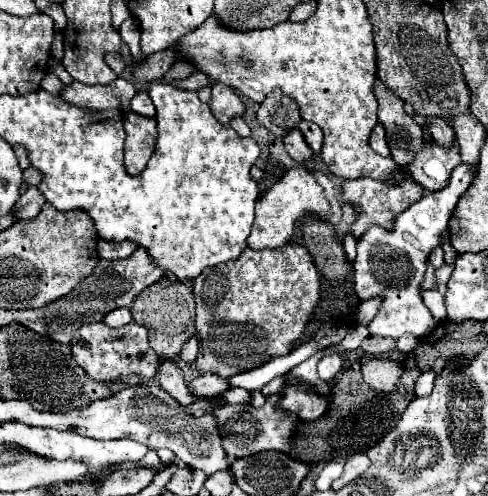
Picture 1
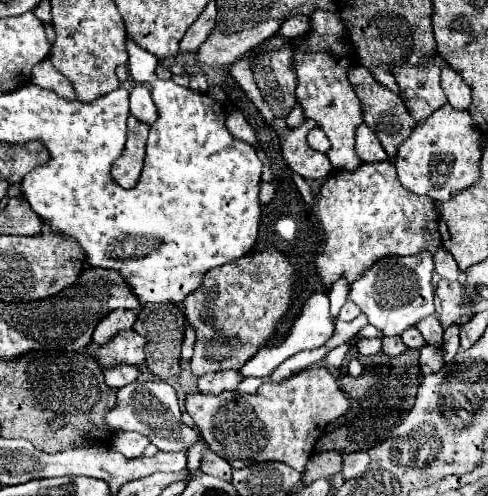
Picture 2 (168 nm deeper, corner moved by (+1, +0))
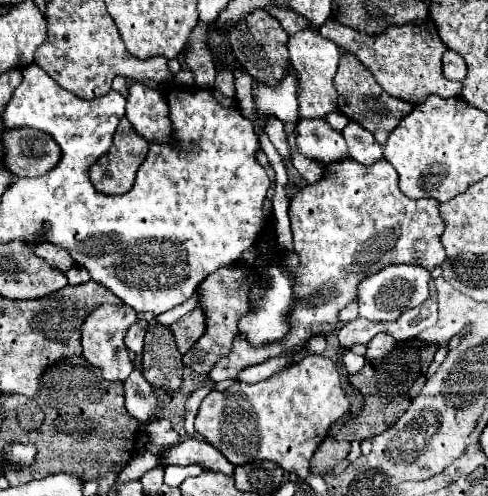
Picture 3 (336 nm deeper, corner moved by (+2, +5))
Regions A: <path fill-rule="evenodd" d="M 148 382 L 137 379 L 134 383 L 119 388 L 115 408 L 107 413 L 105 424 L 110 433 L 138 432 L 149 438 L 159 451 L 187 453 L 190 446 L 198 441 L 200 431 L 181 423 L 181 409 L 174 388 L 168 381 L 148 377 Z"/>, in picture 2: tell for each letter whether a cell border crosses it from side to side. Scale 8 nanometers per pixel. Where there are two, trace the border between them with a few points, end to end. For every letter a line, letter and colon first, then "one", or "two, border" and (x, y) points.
A: one

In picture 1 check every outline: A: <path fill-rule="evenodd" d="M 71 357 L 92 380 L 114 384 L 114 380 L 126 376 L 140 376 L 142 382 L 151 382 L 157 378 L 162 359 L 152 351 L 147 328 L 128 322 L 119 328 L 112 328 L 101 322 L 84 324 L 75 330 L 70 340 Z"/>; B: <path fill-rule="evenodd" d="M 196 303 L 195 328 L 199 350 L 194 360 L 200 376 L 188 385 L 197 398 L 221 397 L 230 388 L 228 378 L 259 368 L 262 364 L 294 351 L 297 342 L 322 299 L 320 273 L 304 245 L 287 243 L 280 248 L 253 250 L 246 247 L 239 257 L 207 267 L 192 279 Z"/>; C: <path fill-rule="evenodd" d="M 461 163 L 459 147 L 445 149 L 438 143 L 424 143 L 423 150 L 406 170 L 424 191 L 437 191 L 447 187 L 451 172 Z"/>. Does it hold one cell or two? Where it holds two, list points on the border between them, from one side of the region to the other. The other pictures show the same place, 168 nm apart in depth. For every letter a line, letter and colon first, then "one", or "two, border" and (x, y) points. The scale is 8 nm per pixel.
A: one
B: two, border (200, 375), (207, 372), (215, 373), (227, 379)
C: one

